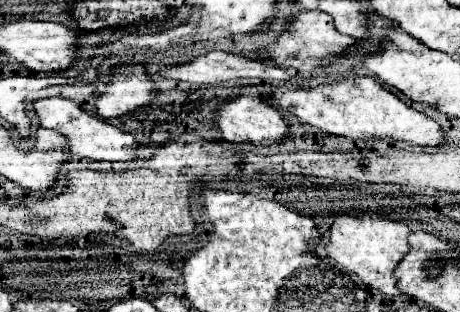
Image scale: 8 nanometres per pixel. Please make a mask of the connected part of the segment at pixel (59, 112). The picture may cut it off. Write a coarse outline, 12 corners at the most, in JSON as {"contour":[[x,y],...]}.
{"contour":[[61,96],[33,102],[67,154],[133,160],[137,140]]}

